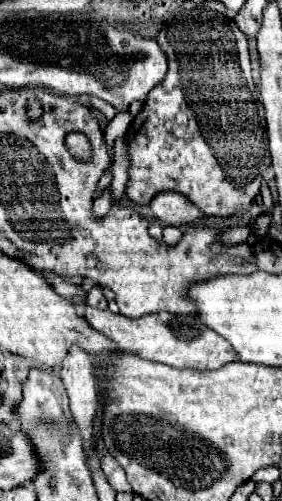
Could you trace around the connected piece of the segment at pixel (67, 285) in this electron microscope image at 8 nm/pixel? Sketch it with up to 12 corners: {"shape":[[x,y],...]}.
{"shape":[[55,274],[45,276],[53,288],[65,296],[85,295],[81,286],[59,280]]}

